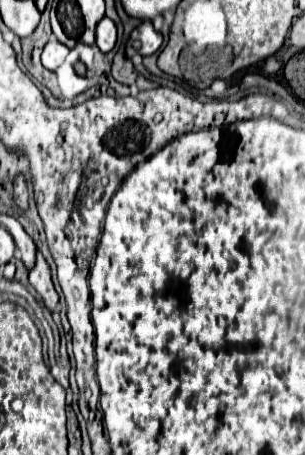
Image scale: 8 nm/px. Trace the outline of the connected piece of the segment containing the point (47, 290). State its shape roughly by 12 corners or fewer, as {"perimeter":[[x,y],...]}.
{"perimeter":[[37,251],[37,263],[29,271],[29,283],[53,313],[55,293],[49,265]]}

